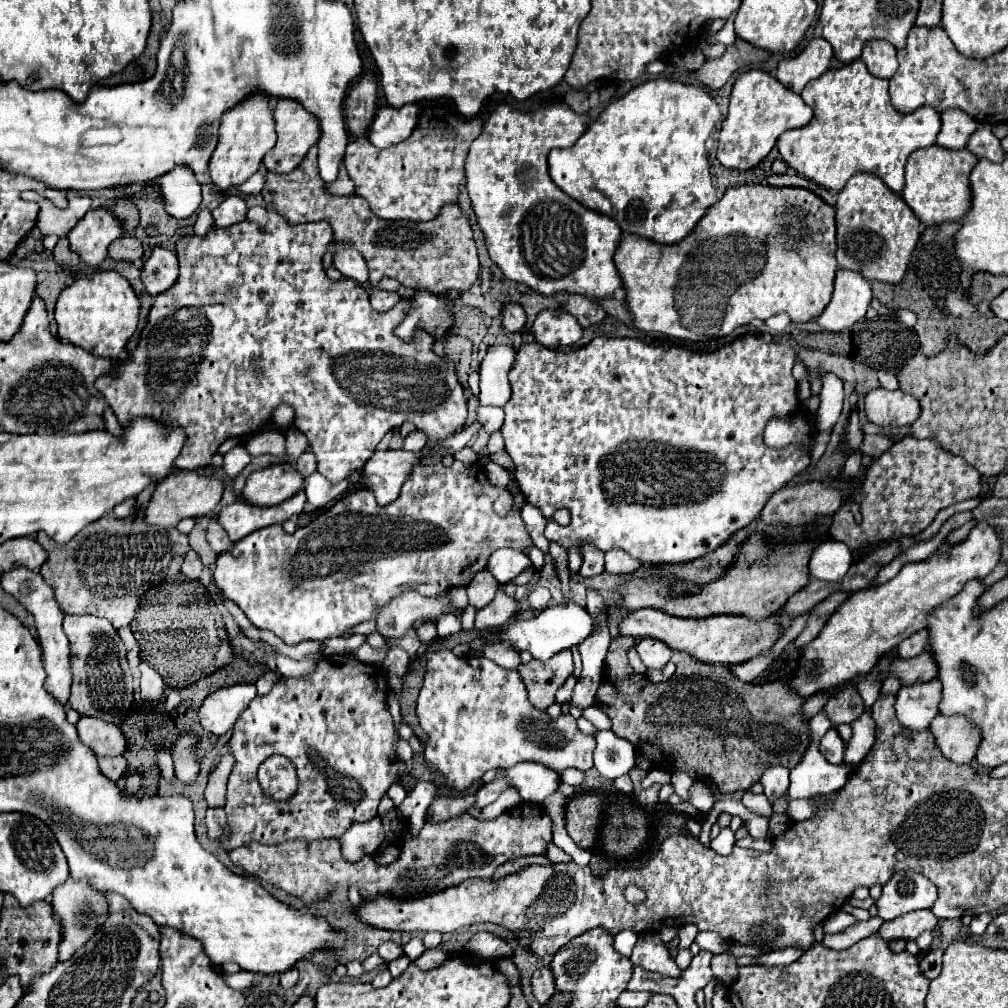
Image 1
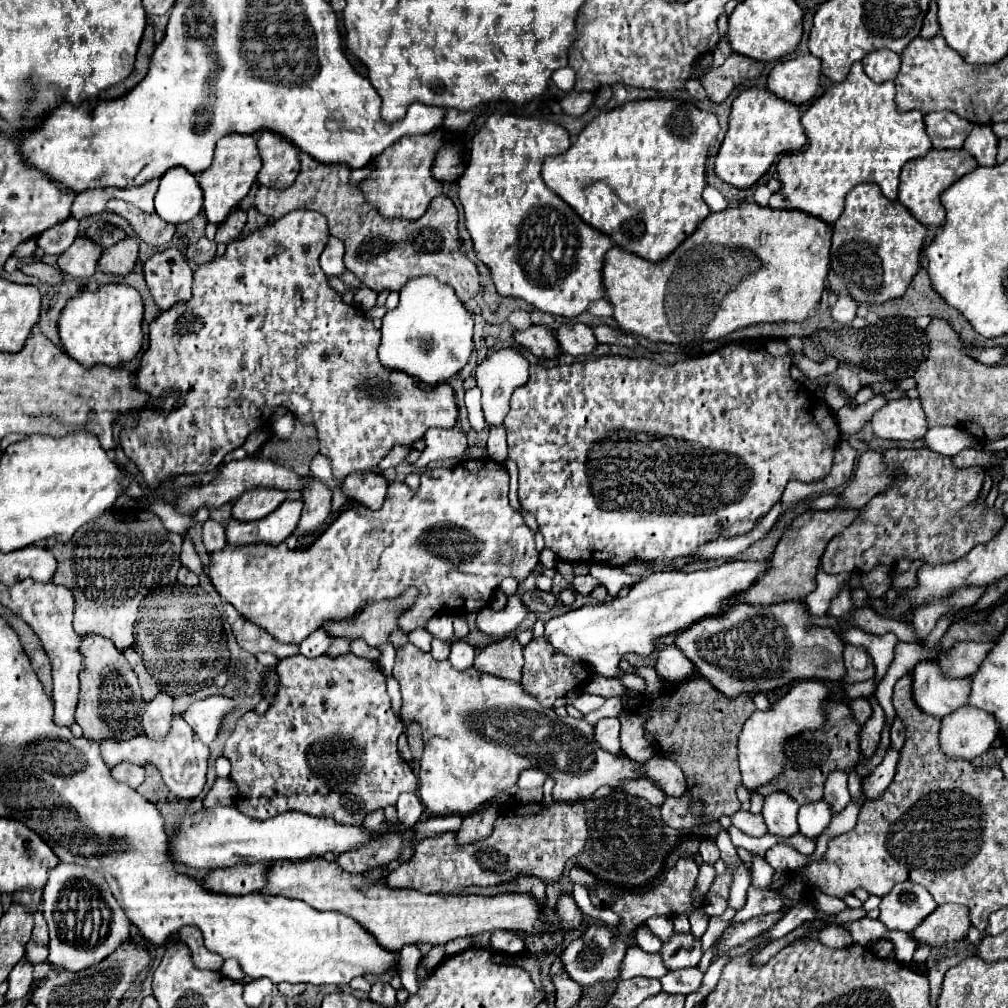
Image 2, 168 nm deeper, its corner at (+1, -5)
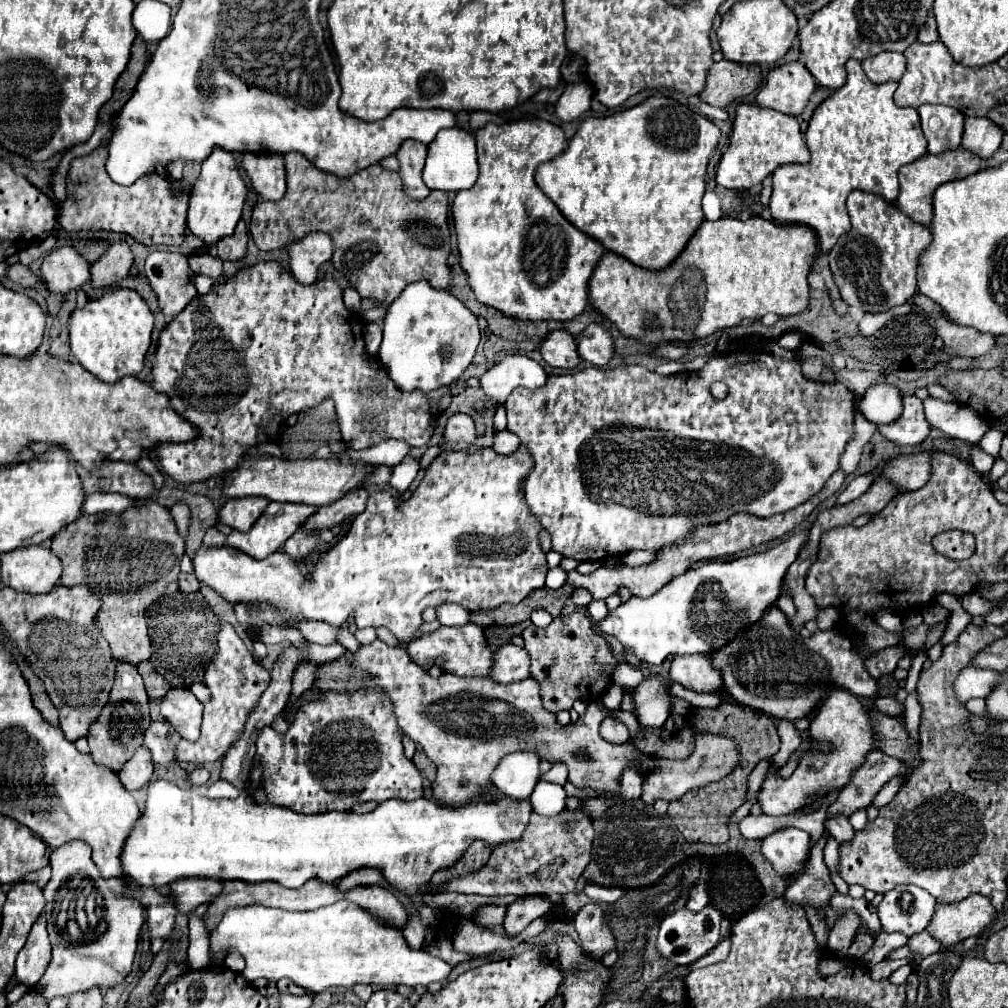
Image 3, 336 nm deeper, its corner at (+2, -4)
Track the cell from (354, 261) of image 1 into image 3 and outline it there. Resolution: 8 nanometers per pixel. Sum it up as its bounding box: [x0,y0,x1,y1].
[288,233,332,285]

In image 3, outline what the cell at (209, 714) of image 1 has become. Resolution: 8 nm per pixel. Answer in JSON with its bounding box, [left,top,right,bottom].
[162,689,202,741]

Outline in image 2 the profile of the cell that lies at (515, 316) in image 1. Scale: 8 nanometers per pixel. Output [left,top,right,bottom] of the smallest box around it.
[513,326,559,358]

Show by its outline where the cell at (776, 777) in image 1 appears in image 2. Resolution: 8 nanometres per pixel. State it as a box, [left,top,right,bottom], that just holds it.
[761,790,799,836]

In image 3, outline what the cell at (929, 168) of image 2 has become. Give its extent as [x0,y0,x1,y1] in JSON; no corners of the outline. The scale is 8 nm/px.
[896,147,982,225]

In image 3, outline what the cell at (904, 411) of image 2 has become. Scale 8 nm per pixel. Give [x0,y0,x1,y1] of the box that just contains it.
[878,395,930,445]

